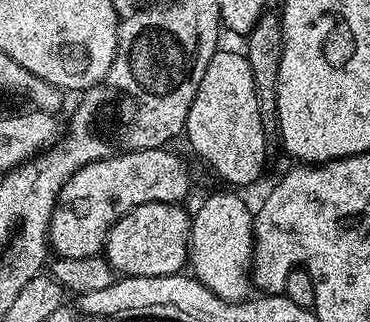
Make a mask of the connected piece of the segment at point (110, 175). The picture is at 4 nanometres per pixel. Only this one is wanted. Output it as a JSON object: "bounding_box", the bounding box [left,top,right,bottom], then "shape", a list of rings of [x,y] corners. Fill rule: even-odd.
{"bounding_box":[49,149,191,258],"shape":[[[172,149],[128,150],[86,162],[57,194],[57,204],[49,221],[52,251],[62,258],[98,255],[111,227],[144,203],[182,203],[191,188],[191,178],[184,162]]]}

